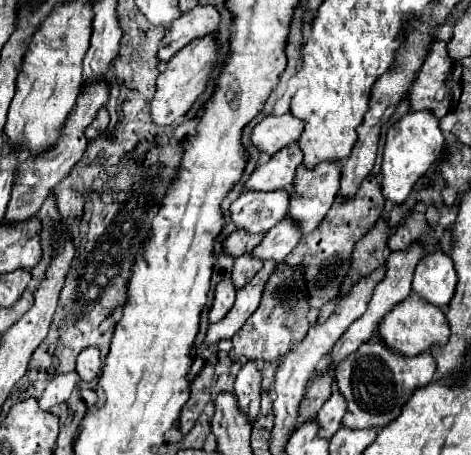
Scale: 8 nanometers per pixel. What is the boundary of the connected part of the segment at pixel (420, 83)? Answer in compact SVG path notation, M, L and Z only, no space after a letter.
M438 40L430 48L430 52L410 88L410 94L408 94L410 110L414 110L414 112L432 110L432 114L436 114L438 118L448 114L452 104L450 104L448 88L446 88L446 76L448 76L452 64L454 62L448 58L448 52L446 52L446 42Z

